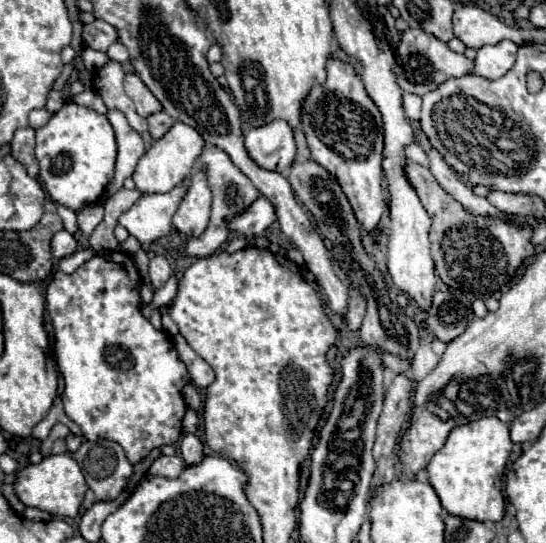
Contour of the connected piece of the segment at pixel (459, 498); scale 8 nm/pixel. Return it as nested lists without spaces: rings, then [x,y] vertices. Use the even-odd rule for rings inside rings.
[[[484,417],[468,425],[454,427],[444,447],[430,459],[428,483],[440,497],[442,507],[450,515],[462,515],[464,519],[500,521],[504,517],[502,475],[512,451],[510,429],[496,417]]]

